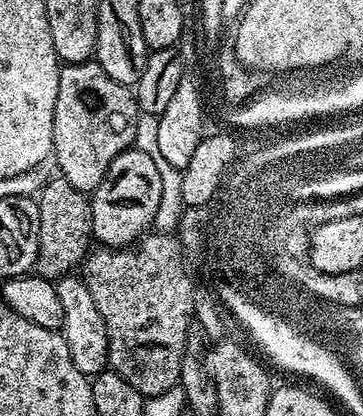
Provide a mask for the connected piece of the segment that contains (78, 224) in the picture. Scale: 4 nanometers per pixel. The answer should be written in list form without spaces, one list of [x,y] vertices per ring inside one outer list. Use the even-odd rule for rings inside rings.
[[[55,175],[37,195],[39,203],[39,254],[34,272],[46,281],[56,282],[61,277],[74,274],[82,266],[93,241],[91,232],[91,203],[86,192],[73,187]]]

